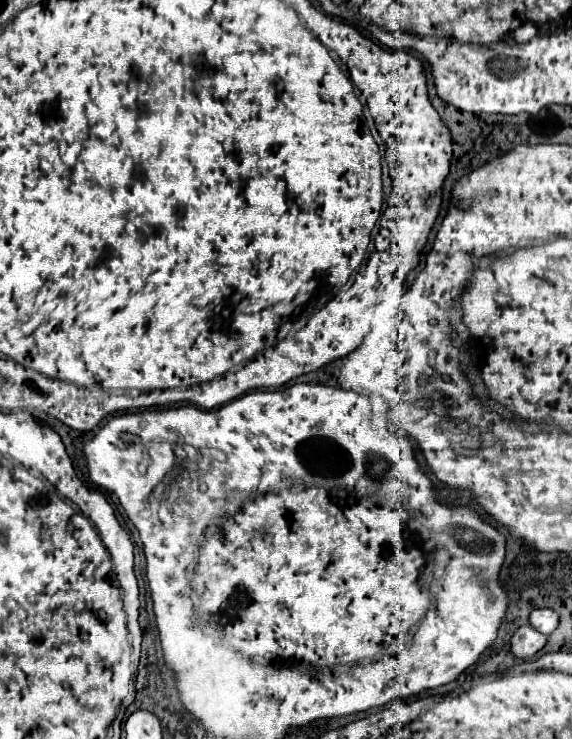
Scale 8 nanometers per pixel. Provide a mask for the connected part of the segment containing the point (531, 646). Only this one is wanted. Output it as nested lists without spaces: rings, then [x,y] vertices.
[[[524,625],[512,635],[512,653],[520,659],[532,659],[544,645],[548,637],[534,631],[534,627]]]

